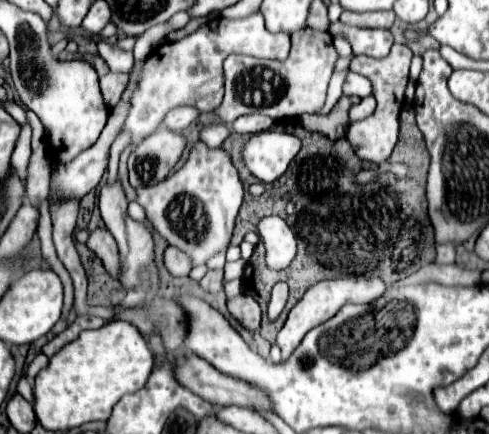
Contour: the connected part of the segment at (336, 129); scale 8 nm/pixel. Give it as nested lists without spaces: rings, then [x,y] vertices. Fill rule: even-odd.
[[[340,97],[340,101],[334,105],[334,109],[328,115],[302,115],[300,123],[308,131],[318,131],[326,135],[328,139],[340,139],[346,135],[350,119],[348,111],[352,105],[360,103],[360,97]]]

